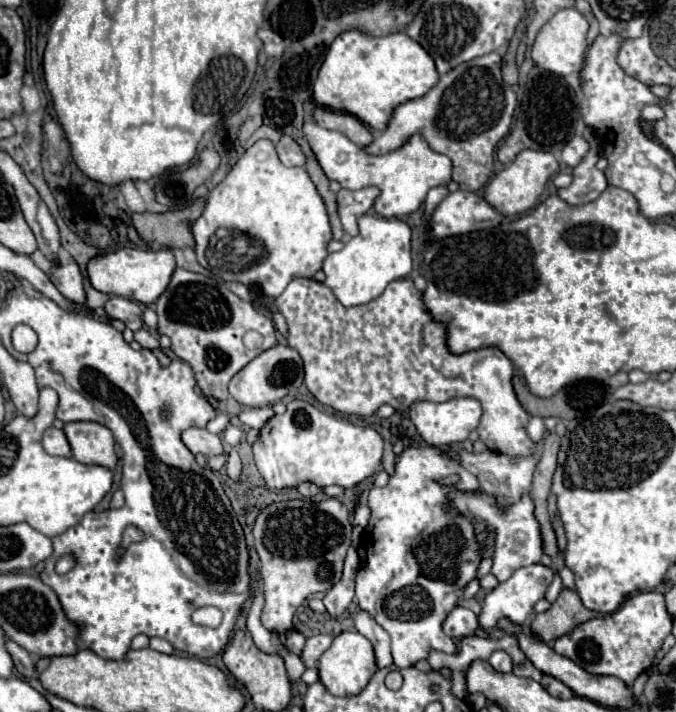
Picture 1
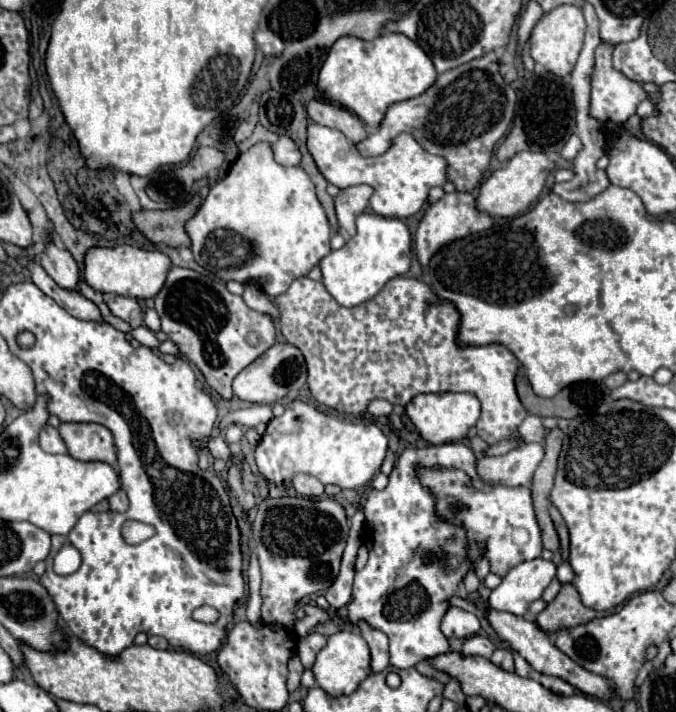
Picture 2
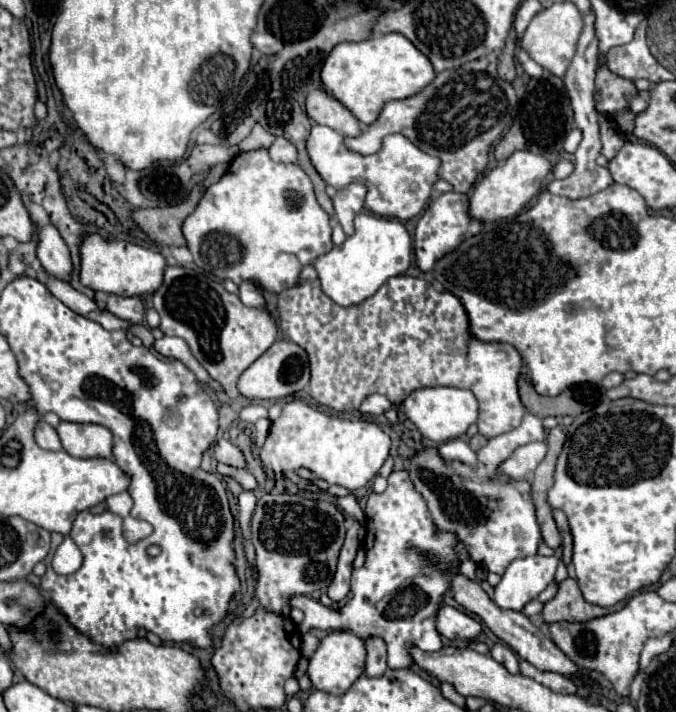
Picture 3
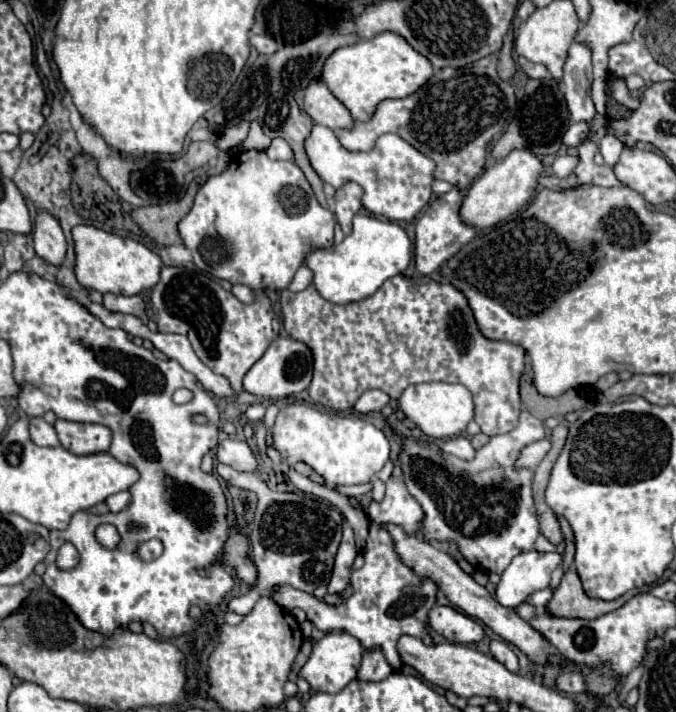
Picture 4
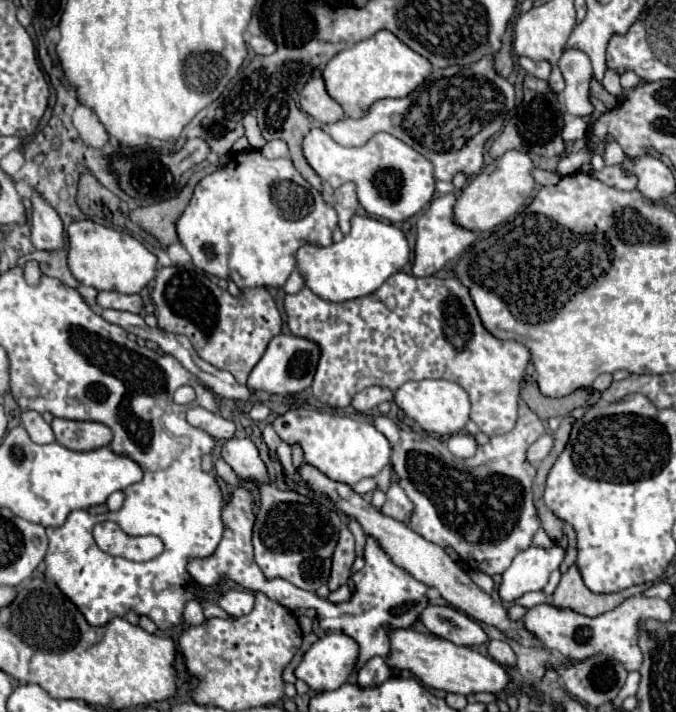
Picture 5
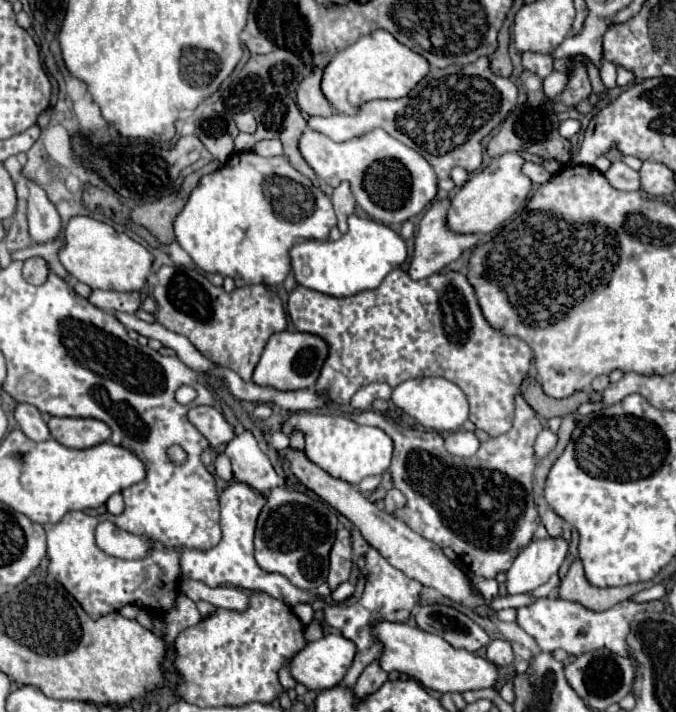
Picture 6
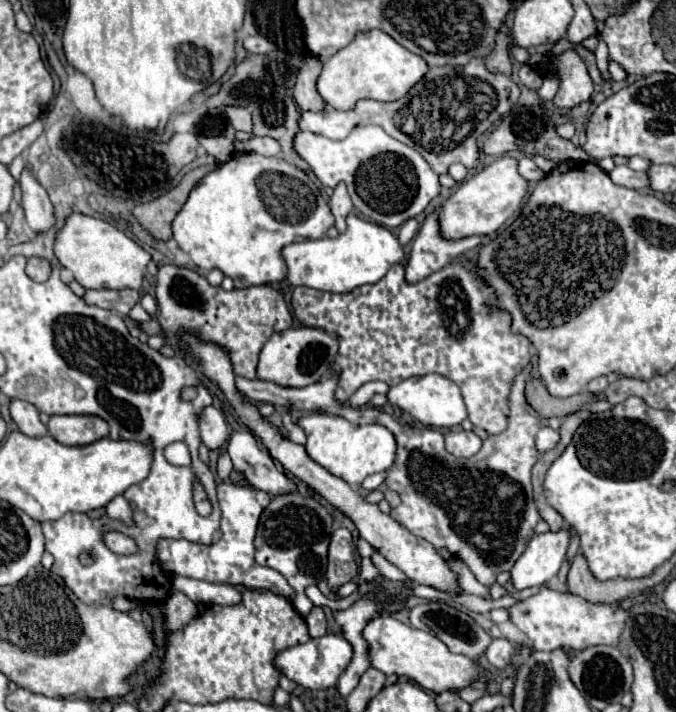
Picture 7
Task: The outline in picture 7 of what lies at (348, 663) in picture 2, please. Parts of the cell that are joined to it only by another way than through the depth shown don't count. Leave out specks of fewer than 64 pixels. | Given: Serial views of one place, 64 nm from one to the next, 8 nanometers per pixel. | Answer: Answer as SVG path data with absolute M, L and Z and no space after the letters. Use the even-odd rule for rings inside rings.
M326 634L322 638L310 638L304 644L280 650L276 654L274 666L278 668L280 674L284 674L286 678L290 678L292 682L308 688L308 690L324 690L330 686L336 686L338 676L346 670L348 662L352 658L352 646L348 640L334 636L334 634Z

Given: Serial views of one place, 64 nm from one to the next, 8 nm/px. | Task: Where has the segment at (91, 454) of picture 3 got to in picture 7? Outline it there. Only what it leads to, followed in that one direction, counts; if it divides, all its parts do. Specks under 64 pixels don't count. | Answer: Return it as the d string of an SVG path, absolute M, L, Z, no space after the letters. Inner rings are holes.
M56 414L56 416L50 416L48 432L60 444L82 446L108 436L108 424L100 416Z

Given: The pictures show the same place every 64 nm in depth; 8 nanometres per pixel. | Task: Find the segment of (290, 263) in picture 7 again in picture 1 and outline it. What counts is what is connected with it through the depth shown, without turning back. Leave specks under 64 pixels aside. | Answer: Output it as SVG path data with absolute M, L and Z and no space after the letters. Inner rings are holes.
M364 214L358 220L360 234L324 260L324 284L334 292L340 304L358 306L378 298L388 282L408 276L412 270L410 226L398 218L382 218L376 214Z

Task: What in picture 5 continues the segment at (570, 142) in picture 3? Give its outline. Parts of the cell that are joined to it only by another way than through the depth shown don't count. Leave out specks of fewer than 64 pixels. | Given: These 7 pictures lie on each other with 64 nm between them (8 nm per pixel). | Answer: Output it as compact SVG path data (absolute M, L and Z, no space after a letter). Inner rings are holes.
M566 116L566 122L564 122L564 128L562 128L562 138L568 142L568 140L580 140L588 134L588 126L582 118L578 116Z

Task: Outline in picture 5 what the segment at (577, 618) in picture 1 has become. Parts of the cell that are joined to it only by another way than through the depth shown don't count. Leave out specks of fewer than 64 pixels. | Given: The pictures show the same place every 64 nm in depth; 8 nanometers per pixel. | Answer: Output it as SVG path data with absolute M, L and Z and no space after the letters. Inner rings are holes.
M574 564L568 568L566 574L562 574L562 580L554 592L554 606L558 608L572 608L586 616L598 616L612 608L616 608L620 602L624 602L630 596L642 594L644 586L632 586L624 592L612 592L612 594L596 594L586 588L580 568Z

